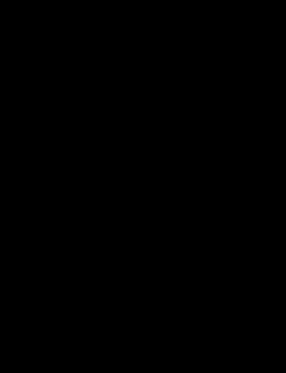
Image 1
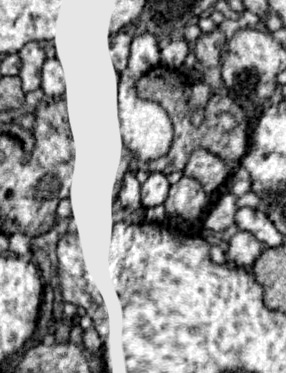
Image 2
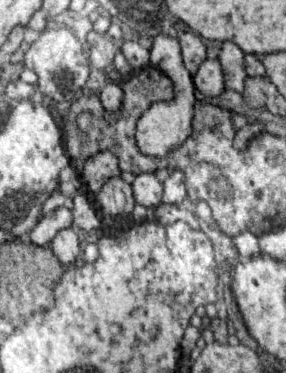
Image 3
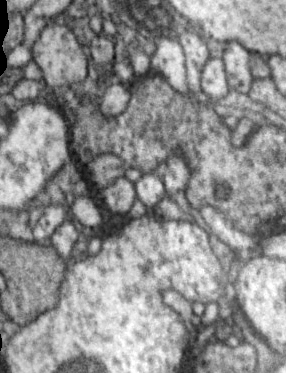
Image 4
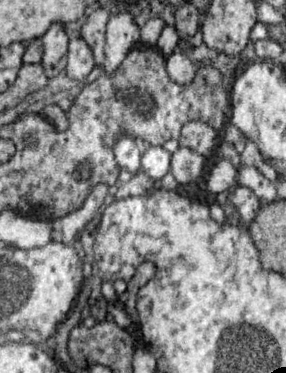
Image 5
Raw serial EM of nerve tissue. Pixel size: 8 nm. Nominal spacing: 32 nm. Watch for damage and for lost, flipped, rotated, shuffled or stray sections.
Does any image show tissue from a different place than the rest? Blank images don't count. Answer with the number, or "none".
none

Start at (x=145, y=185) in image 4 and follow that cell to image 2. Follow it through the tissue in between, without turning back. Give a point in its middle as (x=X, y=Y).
(x=153, y=192)

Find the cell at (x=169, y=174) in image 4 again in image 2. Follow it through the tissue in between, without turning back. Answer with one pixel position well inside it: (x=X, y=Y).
(x=129, y=194)

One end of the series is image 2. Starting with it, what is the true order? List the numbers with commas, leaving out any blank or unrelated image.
2, 3, 5, 4

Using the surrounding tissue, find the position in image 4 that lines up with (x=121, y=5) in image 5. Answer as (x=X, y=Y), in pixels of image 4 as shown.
(x=165, y=30)

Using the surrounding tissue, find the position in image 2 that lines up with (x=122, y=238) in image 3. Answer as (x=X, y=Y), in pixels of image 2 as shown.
(x=176, y=238)

